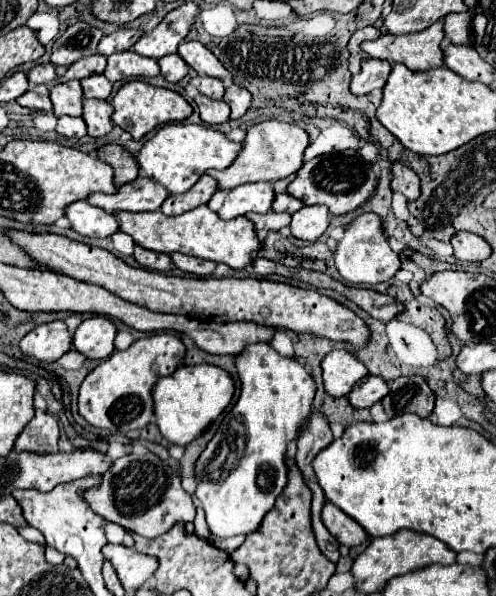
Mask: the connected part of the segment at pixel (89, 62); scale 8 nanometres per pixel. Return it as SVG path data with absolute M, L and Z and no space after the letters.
M90 55L90 57L84 57L84 59L72 63L60 81L66 83L70 79L84 79L94 73L104 73L104 69L106 69L106 57L104 55Z

